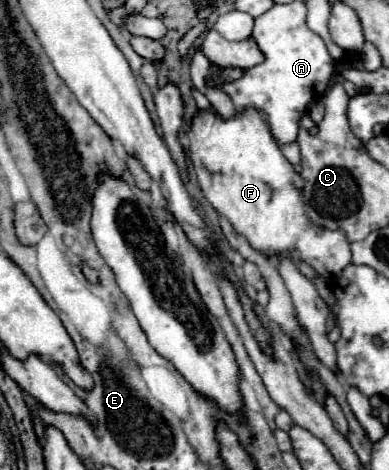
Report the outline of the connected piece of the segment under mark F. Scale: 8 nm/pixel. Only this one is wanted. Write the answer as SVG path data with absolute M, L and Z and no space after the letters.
M247 107L243 113L235 113L229 119L223 119L207 109L199 109L191 119L191 125L185 135L189 141L187 151L195 167L197 181L203 195L221 215L225 215L231 221L235 231L241 233L253 245L253 249L261 249L263 253L269 253L269 257L277 253L285 253L285 255L295 253L299 259L309 263L323 277L335 277L351 261L349 241L345 233L321 229L319 225L313 225L307 219L305 201L301 193L303 191L301 175L295 173L291 163L283 157L267 125L267 115L261 109Z

